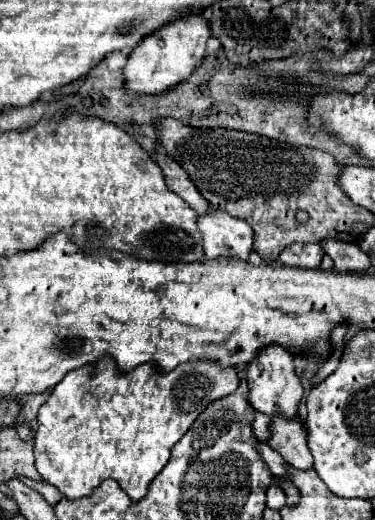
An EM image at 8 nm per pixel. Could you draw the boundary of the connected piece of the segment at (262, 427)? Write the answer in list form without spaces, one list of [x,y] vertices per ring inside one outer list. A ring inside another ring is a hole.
[[[256,413],[256,419],[254,419],[254,433],[256,437],[260,437],[260,441],[268,443],[268,425],[270,425],[270,417],[262,415],[262,413]]]

